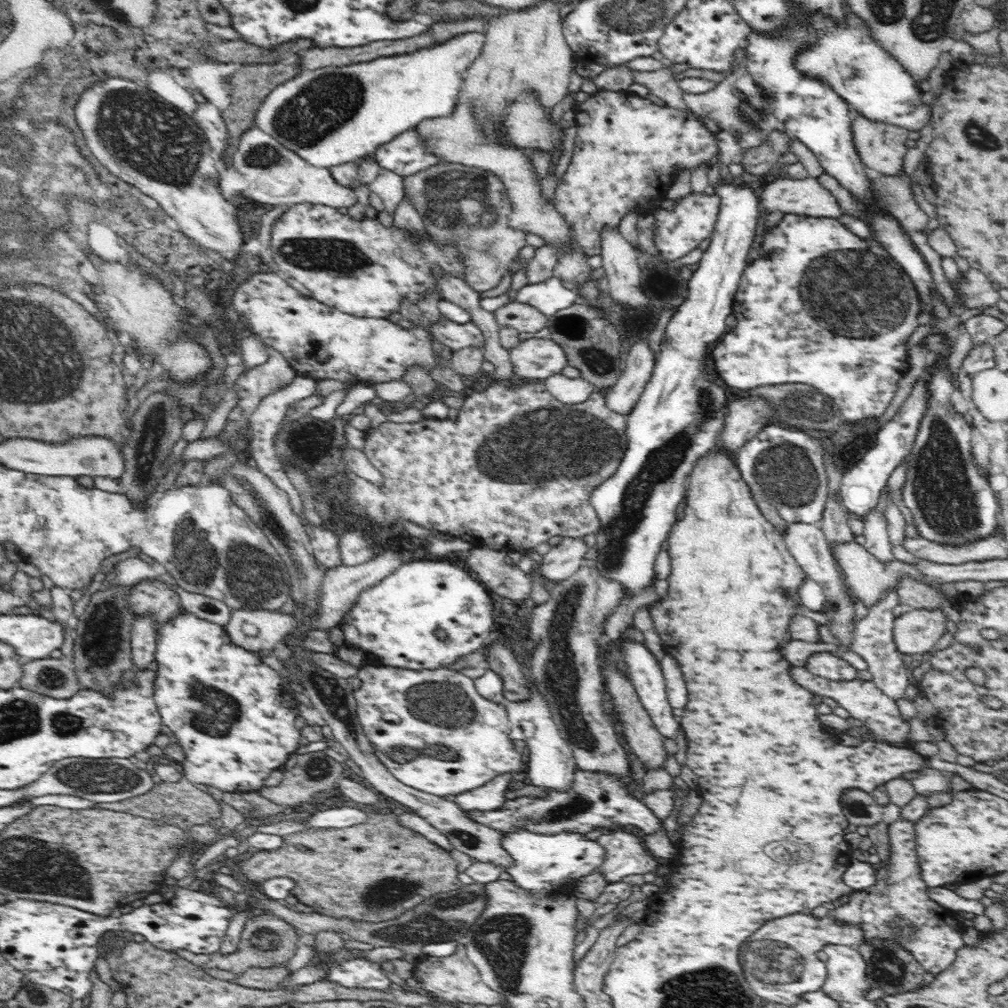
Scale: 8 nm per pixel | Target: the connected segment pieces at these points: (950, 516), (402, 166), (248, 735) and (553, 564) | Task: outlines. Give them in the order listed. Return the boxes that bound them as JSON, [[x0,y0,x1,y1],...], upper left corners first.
[[902,333,1000,546],[373,128,448,178],[154,611,300,793],[539,537,587,585]]

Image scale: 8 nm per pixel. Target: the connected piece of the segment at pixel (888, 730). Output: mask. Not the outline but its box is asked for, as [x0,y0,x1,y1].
[790,666,910,742]

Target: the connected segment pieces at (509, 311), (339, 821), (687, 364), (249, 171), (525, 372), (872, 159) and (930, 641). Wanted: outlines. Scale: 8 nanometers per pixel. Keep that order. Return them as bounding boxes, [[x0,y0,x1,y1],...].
[[494,301,548,332],[305,805,368,828],[590,181,760,597],[231,126,358,209],[509,338,568,381],[851,113,909,177],[893,609,952,657]]

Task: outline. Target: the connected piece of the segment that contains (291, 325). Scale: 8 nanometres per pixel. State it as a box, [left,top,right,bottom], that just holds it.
[232,271,484,385]

